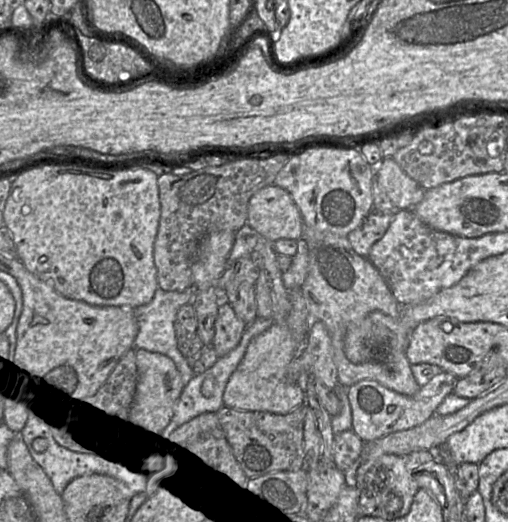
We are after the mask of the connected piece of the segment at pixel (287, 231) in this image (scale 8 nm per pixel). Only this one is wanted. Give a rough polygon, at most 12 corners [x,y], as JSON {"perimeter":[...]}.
{"perimeter":[[290,194],[252,195],[247,225],[269,241],[298,240],[303,220]]}

